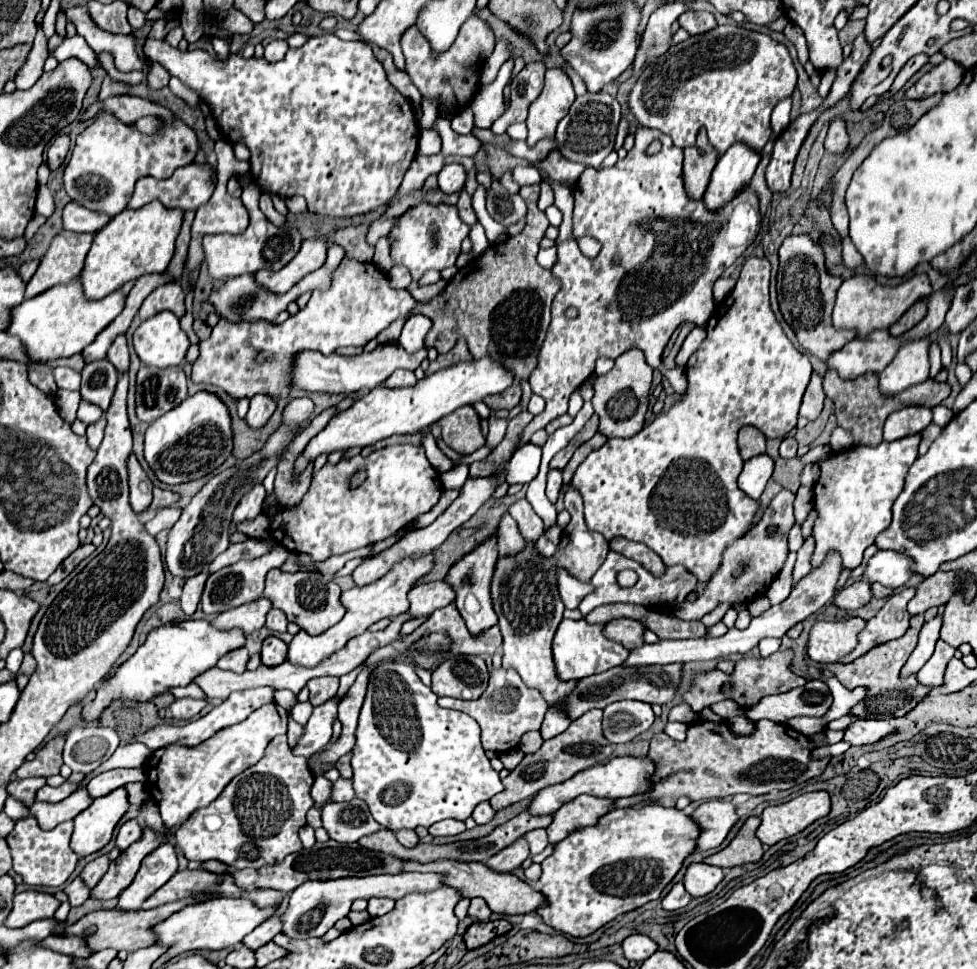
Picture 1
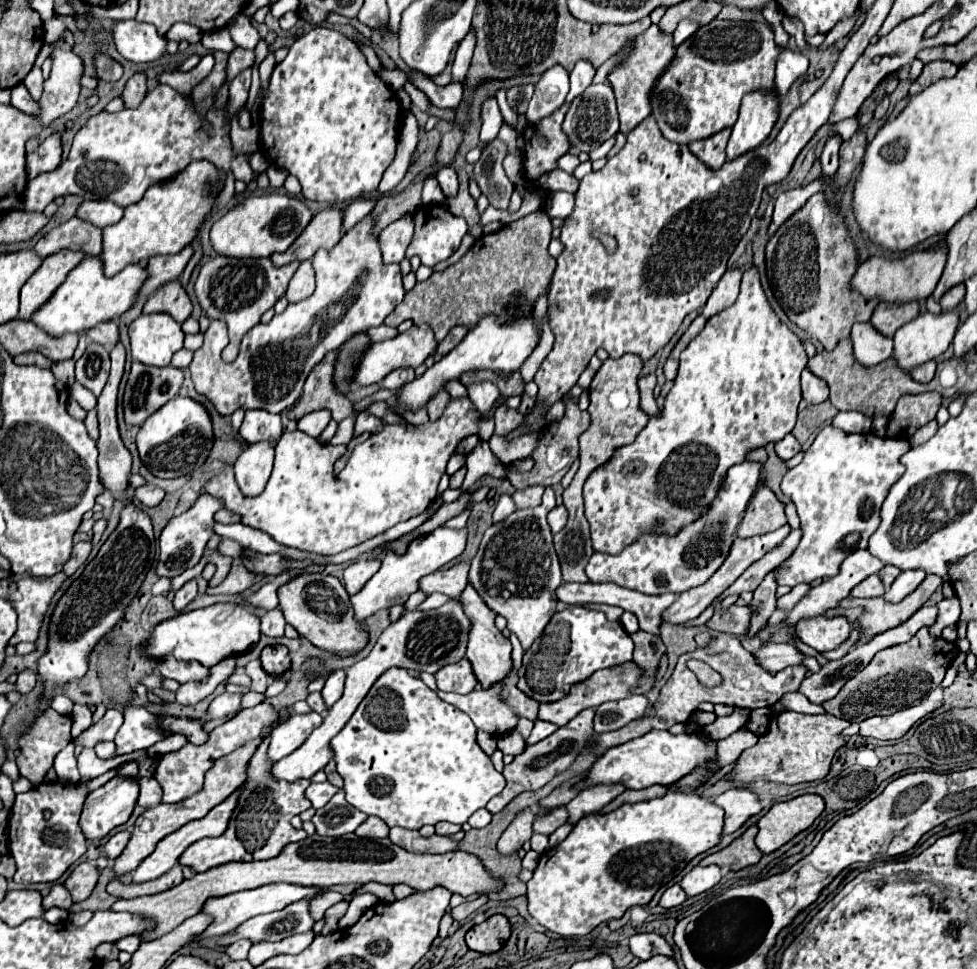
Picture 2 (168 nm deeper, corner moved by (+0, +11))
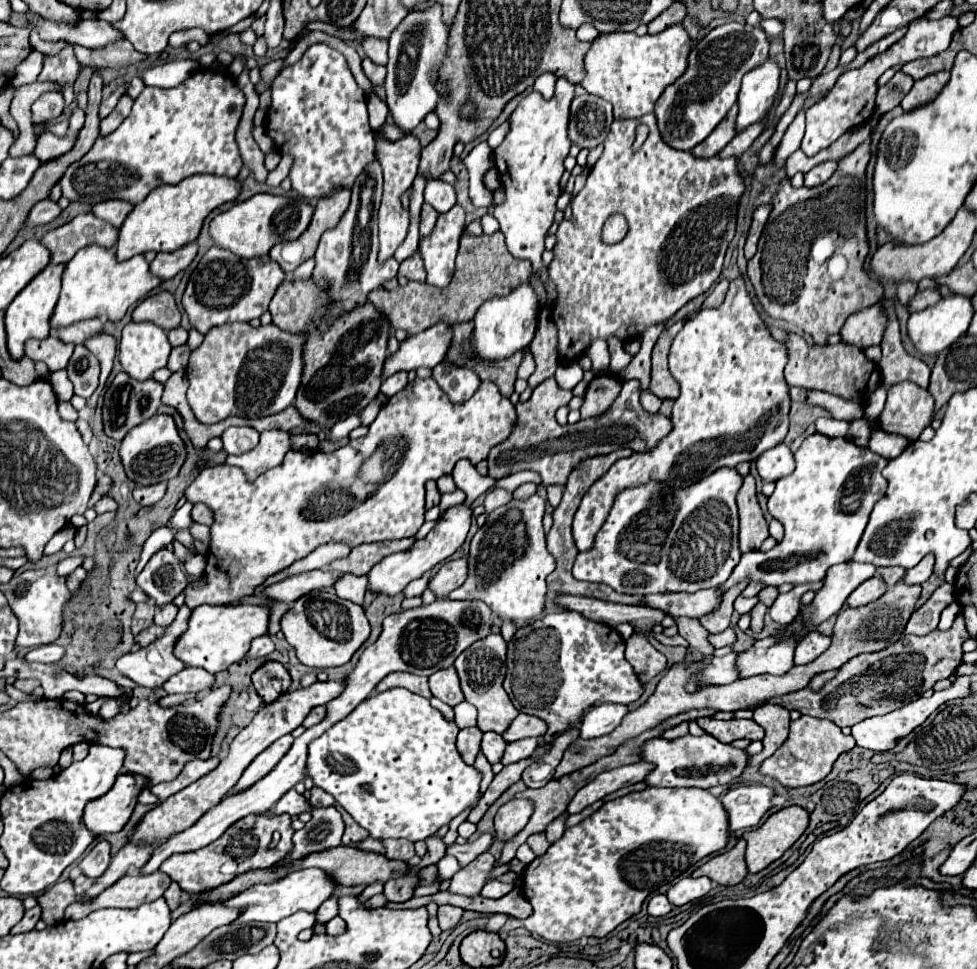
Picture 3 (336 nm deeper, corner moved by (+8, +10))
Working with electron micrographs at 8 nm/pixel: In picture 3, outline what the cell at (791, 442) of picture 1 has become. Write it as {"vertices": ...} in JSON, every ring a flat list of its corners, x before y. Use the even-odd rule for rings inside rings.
{"vertices":[[777,444,775,448,763,452,757,460,757,472,763,480,777,480,785,474,791,474,793,466,793,454,785,444]]}

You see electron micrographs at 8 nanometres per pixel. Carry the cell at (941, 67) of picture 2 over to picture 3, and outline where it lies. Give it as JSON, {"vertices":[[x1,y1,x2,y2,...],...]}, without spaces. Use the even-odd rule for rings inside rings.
{"vertices":[[945,70,917,80,913,84,913,88,909,90,909,94,901,100,903,110,913,110,913,106,921,106,925,102,931,102,941,92,941,88,945,86,947,80,949,80,949,72,945,72]]}

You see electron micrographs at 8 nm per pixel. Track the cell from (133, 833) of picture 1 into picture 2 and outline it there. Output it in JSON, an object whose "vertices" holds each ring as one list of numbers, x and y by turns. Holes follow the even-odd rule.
{"vertices":[[121,831,121,833,113,835,113,837,103,845,103,855,105,855,107,859,117,859,117,857,123,853,123,849,127,847,129,837,131,837,129,831]]}

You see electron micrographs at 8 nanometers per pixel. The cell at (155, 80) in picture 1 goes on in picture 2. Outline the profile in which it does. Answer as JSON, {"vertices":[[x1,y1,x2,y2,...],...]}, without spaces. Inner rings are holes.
{"vertices":[[135,73,135,75,127,81,127,85,125,85,123,93,121,93,121,99,123,99,125,107,131,109,131,107,139,107,139,105,141,105,141,101,145,99,145,93,147,93,145,75,143,75,143,73]]}

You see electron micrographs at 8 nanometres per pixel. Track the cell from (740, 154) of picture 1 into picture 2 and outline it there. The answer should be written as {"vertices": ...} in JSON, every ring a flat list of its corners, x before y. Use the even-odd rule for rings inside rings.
{"vertices":[[775,89,769,93,747,93,741,101,739,119,733,125,733,133,727,145,727,159,735,159,755,147,759,147,771,133,779,119,779,99]]}

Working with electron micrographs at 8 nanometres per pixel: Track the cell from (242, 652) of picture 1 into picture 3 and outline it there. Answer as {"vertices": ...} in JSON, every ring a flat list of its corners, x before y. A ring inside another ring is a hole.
{"vertices":[[185,668,165,682,167,694,197,694,215,686,215,674,201,668]]}

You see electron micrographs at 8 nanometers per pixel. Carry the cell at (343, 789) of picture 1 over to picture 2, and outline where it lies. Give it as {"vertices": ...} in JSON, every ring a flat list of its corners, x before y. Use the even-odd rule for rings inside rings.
{"vertices":[[323,781,323,783,311,783,307,789,305,789,305,797,311,801,313,809,321,809,339,789,333,787,331,783]]}

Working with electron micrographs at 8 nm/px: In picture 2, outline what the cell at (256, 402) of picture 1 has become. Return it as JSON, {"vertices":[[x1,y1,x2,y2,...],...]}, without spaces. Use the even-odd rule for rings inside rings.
{"vertices":[[255,409,255,411,245,411,243,425,239,429,239,435,245,443,259,443,265,439,277,439,283,433,281,427,281,417]]}

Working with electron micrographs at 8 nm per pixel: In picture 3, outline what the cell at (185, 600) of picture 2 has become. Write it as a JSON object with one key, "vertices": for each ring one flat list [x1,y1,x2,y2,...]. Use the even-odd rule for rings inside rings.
{"vertices":[[173,602,161,606,161,610,155,614,155,624,159,624,159,626,171,624,171,622,175,620,175,616,177,616,177,610,179,610,179,608,177,608]]}

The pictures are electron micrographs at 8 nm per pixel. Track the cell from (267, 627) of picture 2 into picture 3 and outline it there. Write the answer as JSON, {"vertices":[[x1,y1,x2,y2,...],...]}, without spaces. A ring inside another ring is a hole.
{"vertices":[[263,634,263,636,259,636,259,638,255,638,255,640,253,640,251,650,249,650,249,654,247,654,247,656,251,656,251,658,267,656,269,652,273,652,273,648,275,648,275,644,273,644,271,636,269,636,269,634]]}

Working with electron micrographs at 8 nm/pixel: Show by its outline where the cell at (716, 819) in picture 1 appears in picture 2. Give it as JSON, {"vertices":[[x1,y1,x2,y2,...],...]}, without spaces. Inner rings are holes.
{"vertices":[[729,789,715,797,715,803,725,809,723,833,733,833,741,829,749,817,761,813,763,809,759,797,749,789]]}

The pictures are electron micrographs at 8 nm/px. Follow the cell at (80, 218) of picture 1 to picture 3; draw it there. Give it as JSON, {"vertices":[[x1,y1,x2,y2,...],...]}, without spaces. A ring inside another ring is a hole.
{"vertices":[[105,200,105,202,101,202,101,204,95,204,91,212,93,212,97,218,103,218,103,220,109,222,111,226,119,228,121,222,125,220,125,216,127,216,131,210,133,210,133,204,129,204,129,202,123,202,123,200]]}

